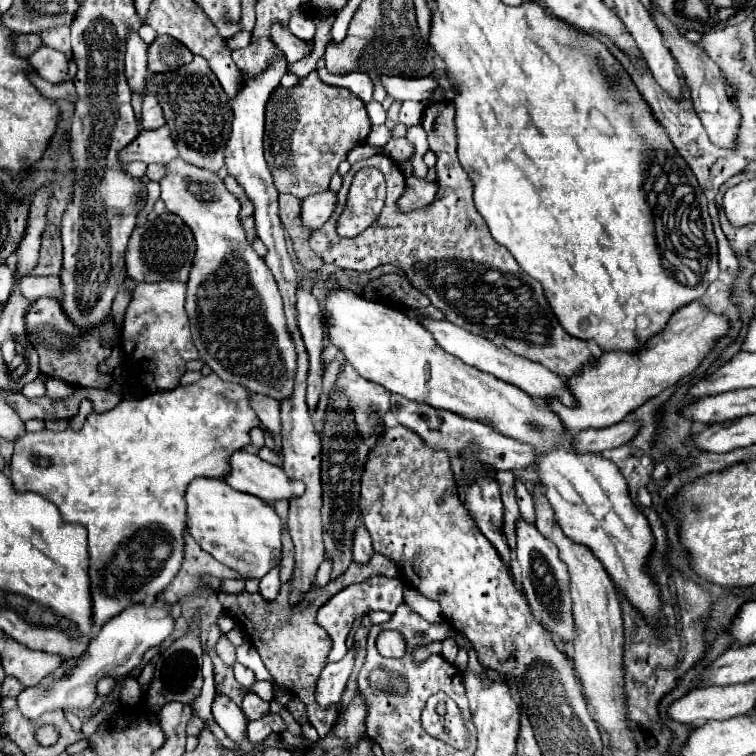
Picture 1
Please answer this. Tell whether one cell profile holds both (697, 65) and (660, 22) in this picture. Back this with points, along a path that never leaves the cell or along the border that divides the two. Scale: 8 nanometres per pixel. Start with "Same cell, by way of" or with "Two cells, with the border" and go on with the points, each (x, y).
Same cell, by way of (675, 45)

